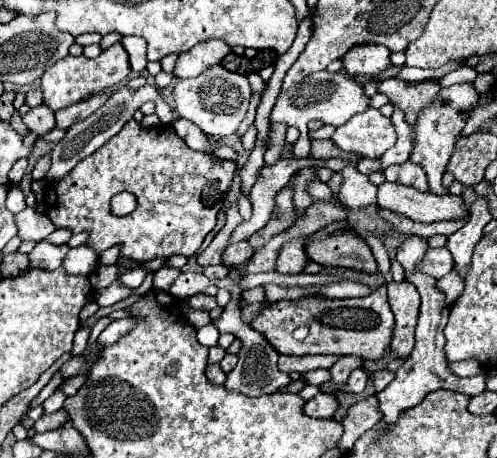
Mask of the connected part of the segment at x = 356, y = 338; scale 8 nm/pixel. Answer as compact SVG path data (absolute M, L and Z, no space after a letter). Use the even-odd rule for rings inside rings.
M380 286L364 298L306 296L298 300L278 300L262 308L260 314L250 322L250 328L260 332L278 354L354 354L364 360L376 360L384 356L386 348L390 348L390 330L394 328L394 316L386 300L386 286ZM300 326L308 326L308 336L304 340L294 338L294 330Z

